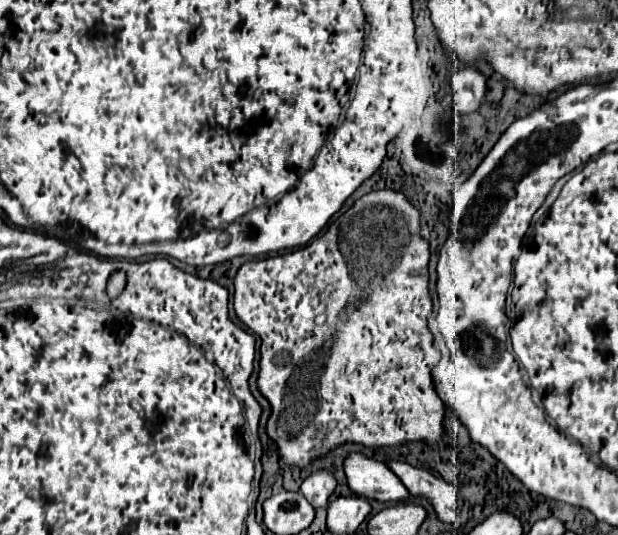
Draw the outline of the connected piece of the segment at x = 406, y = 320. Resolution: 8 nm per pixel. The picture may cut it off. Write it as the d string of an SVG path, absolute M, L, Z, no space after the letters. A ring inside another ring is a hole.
M376 190L362 198L358 198L352 208L348 208L334 224L330 224L330 230L316 238L314 242L296 248L292 252L270 256L262 260L252 260L242 264L240 272L236 274L234 286L234 310L236 316L256 334L260 336L264 350L260 350L260 376L258 376L258 388L266 396L266 400L272 406L272 416L268 420L268 436L278 444L280 462L290 468L302 468L310 460L330 452L334 446L342 442L356 442L364 446L396 446L406 440L426 440L428 444L438 446L438 442L446 436L444 430L444 404L438 398L430 370L440 360L438 350L432 346L432 334L426 326L426 316L432 312L432 300L428 296L428 242L418 236L420 230L420 212L404 198L404 194L394 190ZM318 314L326 314L326 324L320 328L314 318Z

